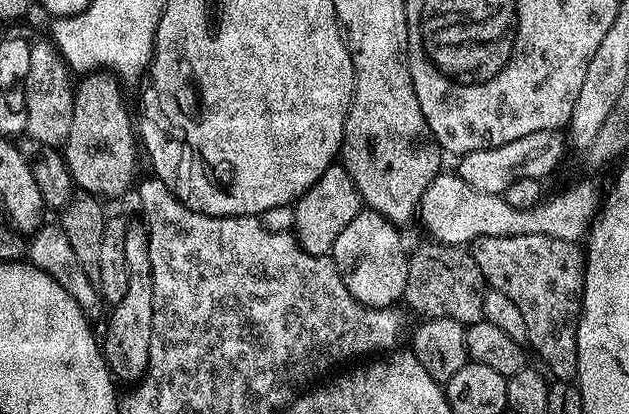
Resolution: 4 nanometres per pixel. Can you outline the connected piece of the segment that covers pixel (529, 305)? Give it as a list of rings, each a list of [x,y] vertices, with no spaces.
[[[516,235],[515,237],[479,237],[474,239],[471,244],[471,250],[475,257],[475,265],[479,265],[479,273],[483,273],[486,284],[492,290],[499,293],[507,293],[507,297],[511,297],[511,301],[515,301],[515,305],[519,308],[519,313],[523,313],[523,322],[527,324],[527,343],[539,358],[545,362],[544,370],[548,372],[554,380],[557,381],[573,381],[577,378],[577,326],[581,320],[581,298],[583,297],[583,289],[585,288],[585,251],[578,244],[571,241],[559,241],[555,237],[547,237],[546,235]]]

